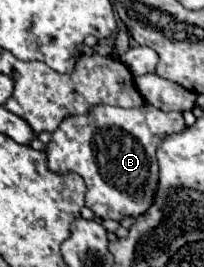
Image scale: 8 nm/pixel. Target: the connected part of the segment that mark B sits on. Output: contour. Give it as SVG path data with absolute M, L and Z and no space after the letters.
M144 104L140 108L114 108L114 106L94 106L86 116L68 116L62 120L56 132L52 132L52 140L48 142L48 168L66 174L66 172L78 172L88 186L86 192L86 206L92 208L92 212L98 218L112 218L122 220L126 216L142 216L150 208L150 202L154 202L154 194L158 188L158 158L156 150L162 142L162 138L170 134L180 134L186 130L186 122L182 112L162 112L156 106Z

